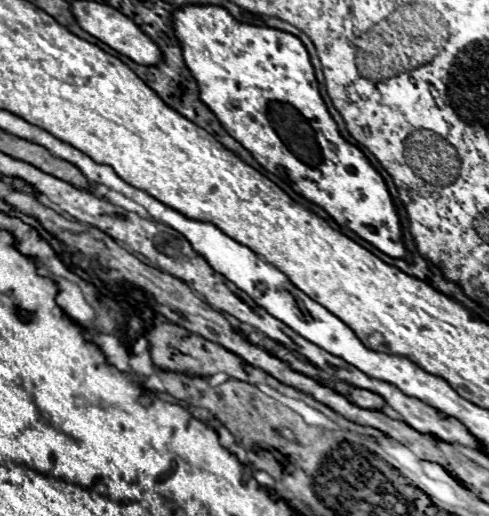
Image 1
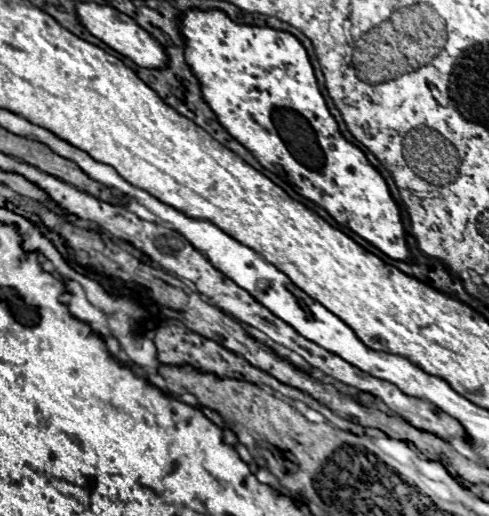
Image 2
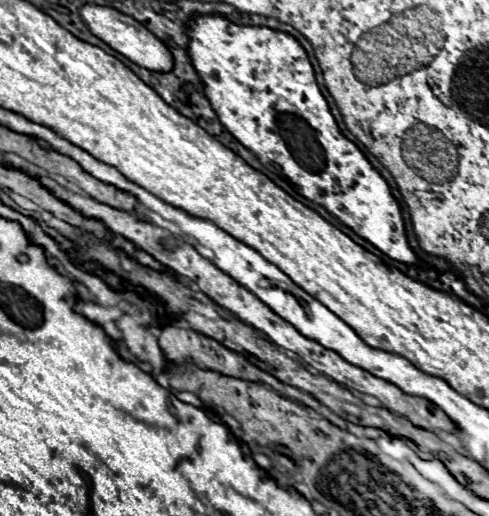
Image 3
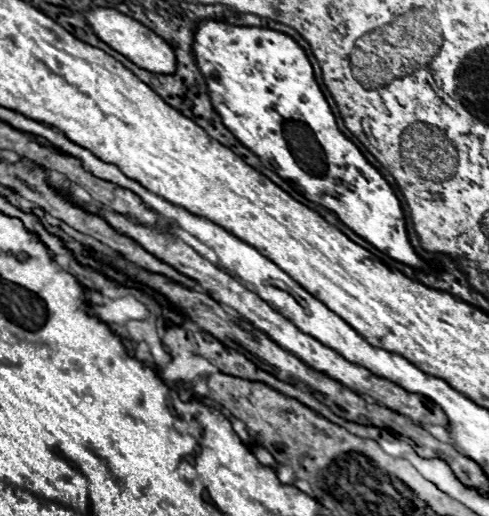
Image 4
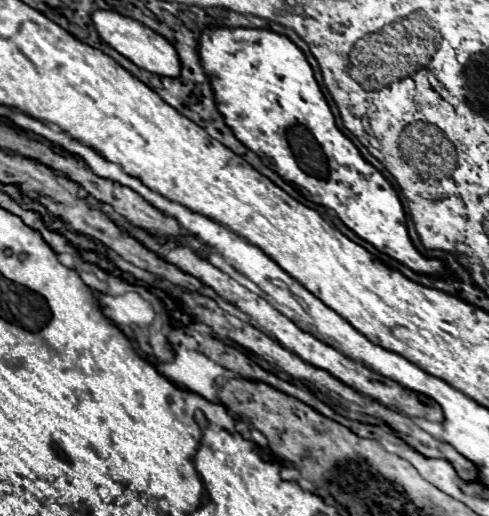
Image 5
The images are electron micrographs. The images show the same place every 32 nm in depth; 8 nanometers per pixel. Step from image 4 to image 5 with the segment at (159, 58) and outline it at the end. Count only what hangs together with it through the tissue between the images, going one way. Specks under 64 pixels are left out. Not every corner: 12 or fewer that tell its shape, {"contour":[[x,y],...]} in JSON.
{"contour":[[96,10],[106,44],[152,74],[180,76],[176,48],[148,26]]}

